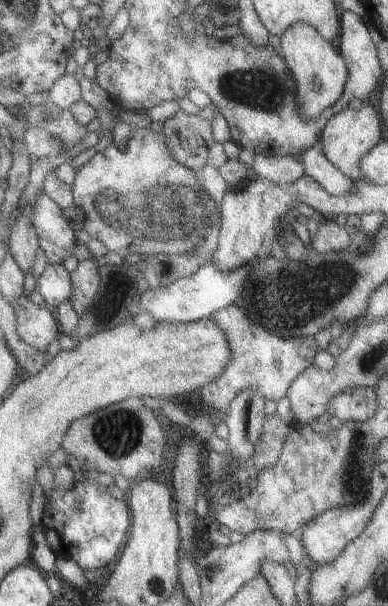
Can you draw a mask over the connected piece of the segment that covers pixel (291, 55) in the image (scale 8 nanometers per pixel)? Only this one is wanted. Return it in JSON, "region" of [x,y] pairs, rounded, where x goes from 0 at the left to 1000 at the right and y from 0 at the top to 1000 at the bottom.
{"region":[[[771,40],[753,43],[727,59],[724,83],[747,119],[768,139],[768,168],[773,188],[804,201],[838,193],[840,183],[866,173],[887,158],[905,129],[905,112],[876,86],[871,73],[845,69],[825,50],[804,40]]]}

